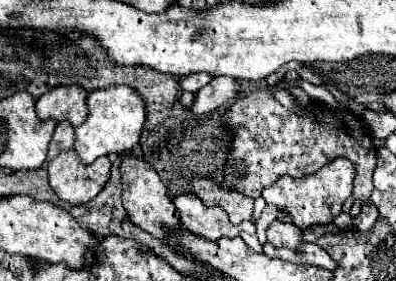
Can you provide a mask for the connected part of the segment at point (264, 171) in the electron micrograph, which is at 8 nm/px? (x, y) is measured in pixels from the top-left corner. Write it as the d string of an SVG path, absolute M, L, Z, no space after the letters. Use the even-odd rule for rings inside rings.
M277 86L237 98L233 106L221 116L221 124L229 128L231 134L225 158L225 186L245 196L259 198L263 188L275 184L279 178L311 176L331 160L343 156L355 162L357 170L353 180L353 198L363 200L363 210L353 220L353 228L359 232L369 232L379 218L379 210L369 200L373 192L371 176L377 164L377 150L367 124L349 110L339 110L321 102L301 104L297 98L297 112L291 112L279 100L275 100L275 88Z

